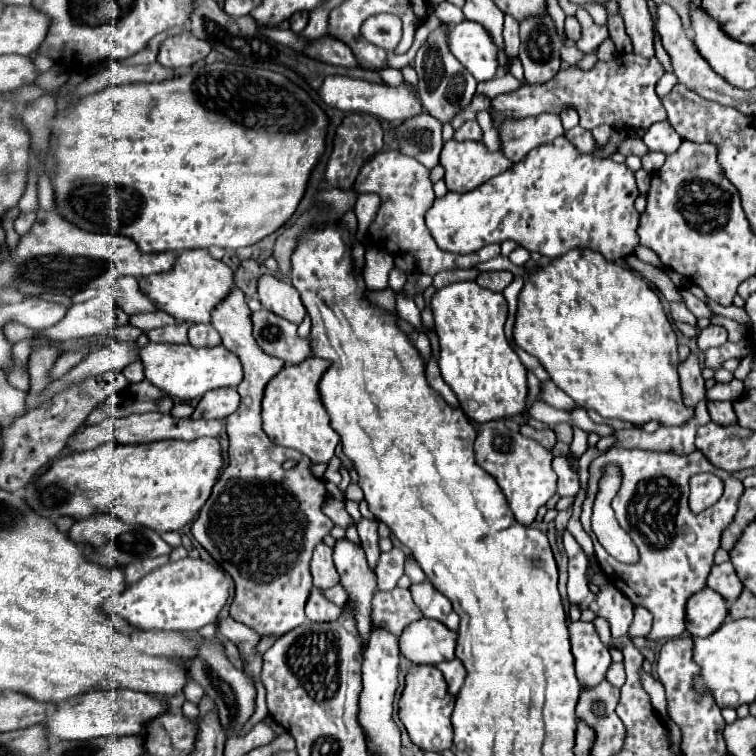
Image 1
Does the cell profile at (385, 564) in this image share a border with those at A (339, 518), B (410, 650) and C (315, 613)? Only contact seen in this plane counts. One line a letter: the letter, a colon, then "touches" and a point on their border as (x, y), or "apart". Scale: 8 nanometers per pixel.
A: apart
B: apart
C: apart

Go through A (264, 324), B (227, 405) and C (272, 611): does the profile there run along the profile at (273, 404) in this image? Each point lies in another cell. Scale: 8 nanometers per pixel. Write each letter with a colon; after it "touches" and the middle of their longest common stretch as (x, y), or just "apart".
A: touches (298, 362)
B: apart
C: touches (265, 431)

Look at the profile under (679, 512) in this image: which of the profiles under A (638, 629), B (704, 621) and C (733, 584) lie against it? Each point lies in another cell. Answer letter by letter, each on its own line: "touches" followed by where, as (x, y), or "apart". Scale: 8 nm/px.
A: touches (650, 613)
B: touches (685, 606)
C: touches (708, 575)

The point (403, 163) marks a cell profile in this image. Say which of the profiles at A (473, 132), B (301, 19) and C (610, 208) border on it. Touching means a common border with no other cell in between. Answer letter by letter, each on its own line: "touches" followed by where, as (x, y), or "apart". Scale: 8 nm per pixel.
A: apart
B: apart
C: touches (442, 248)

